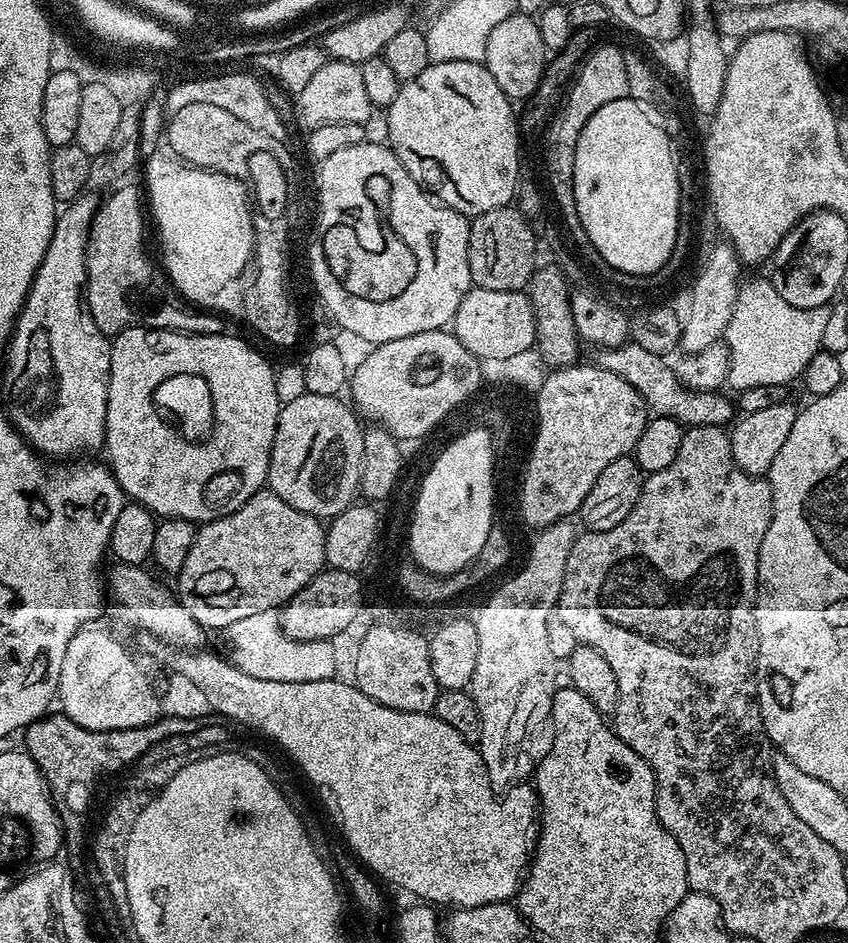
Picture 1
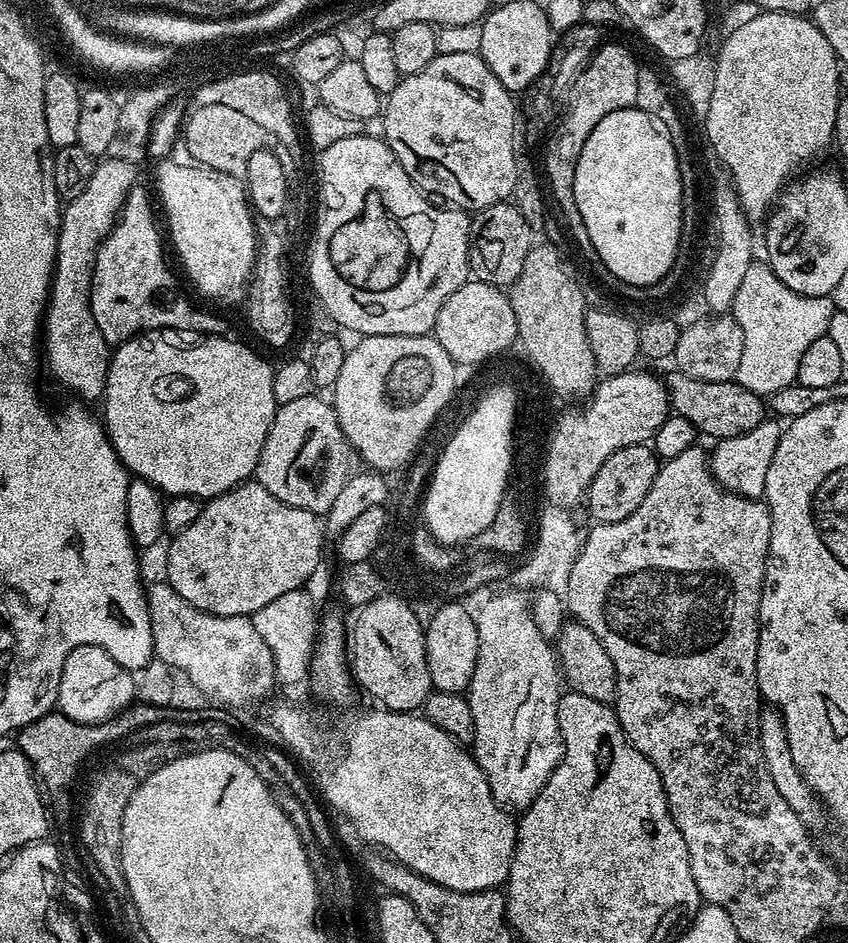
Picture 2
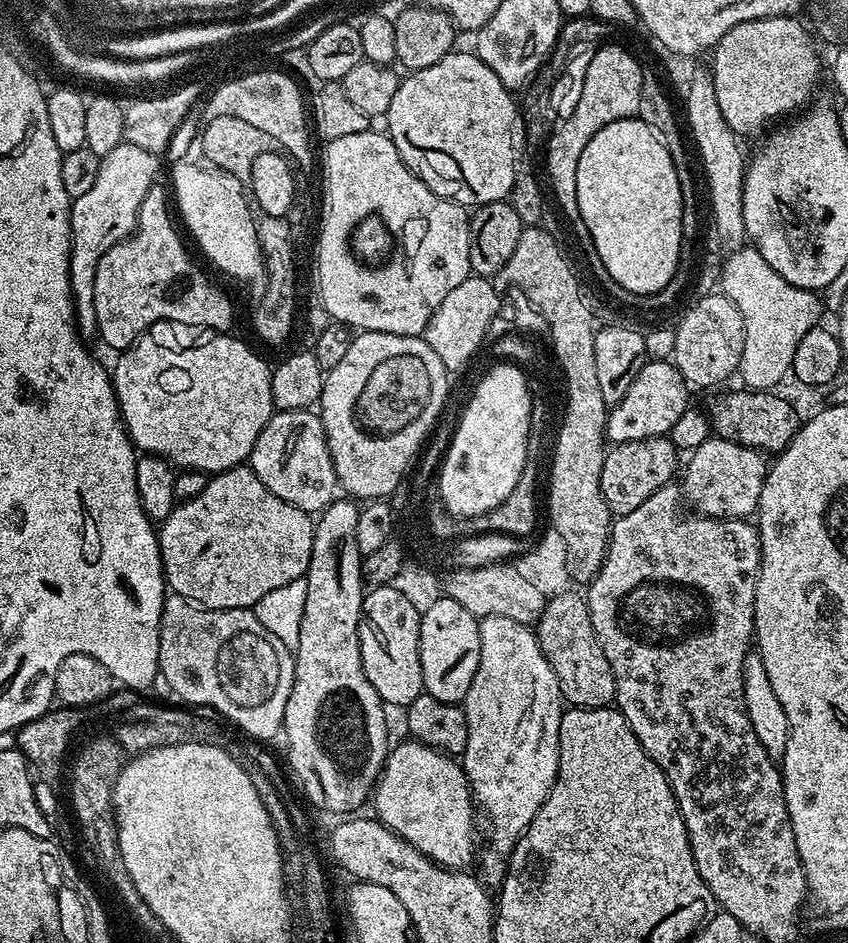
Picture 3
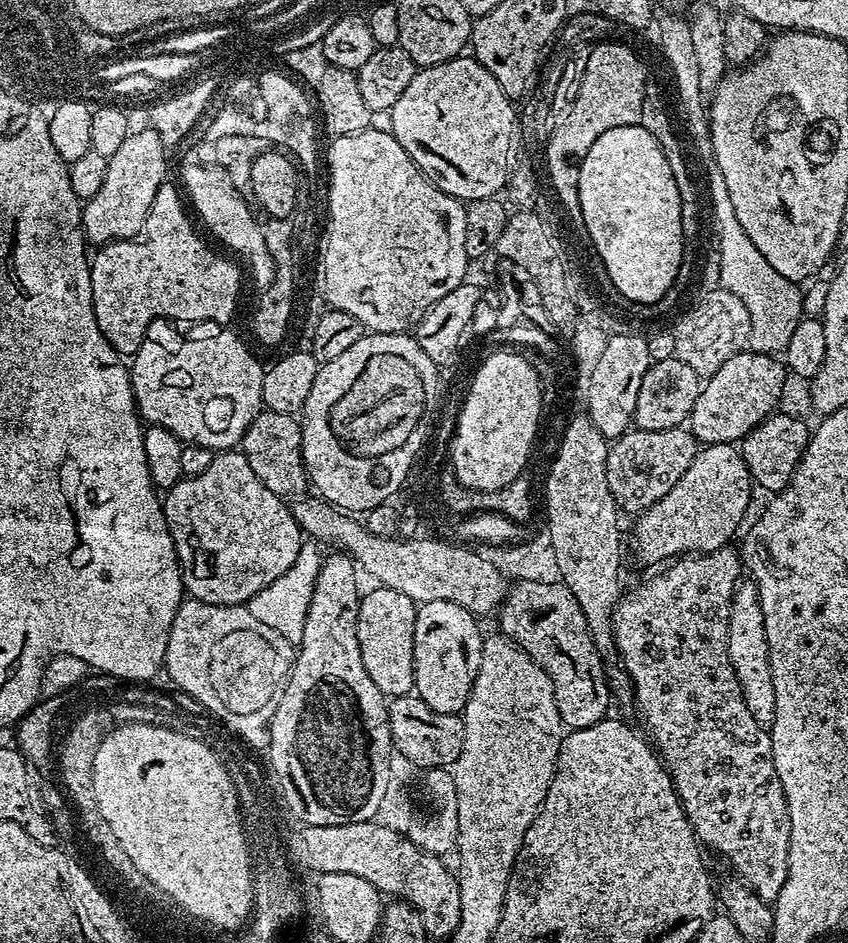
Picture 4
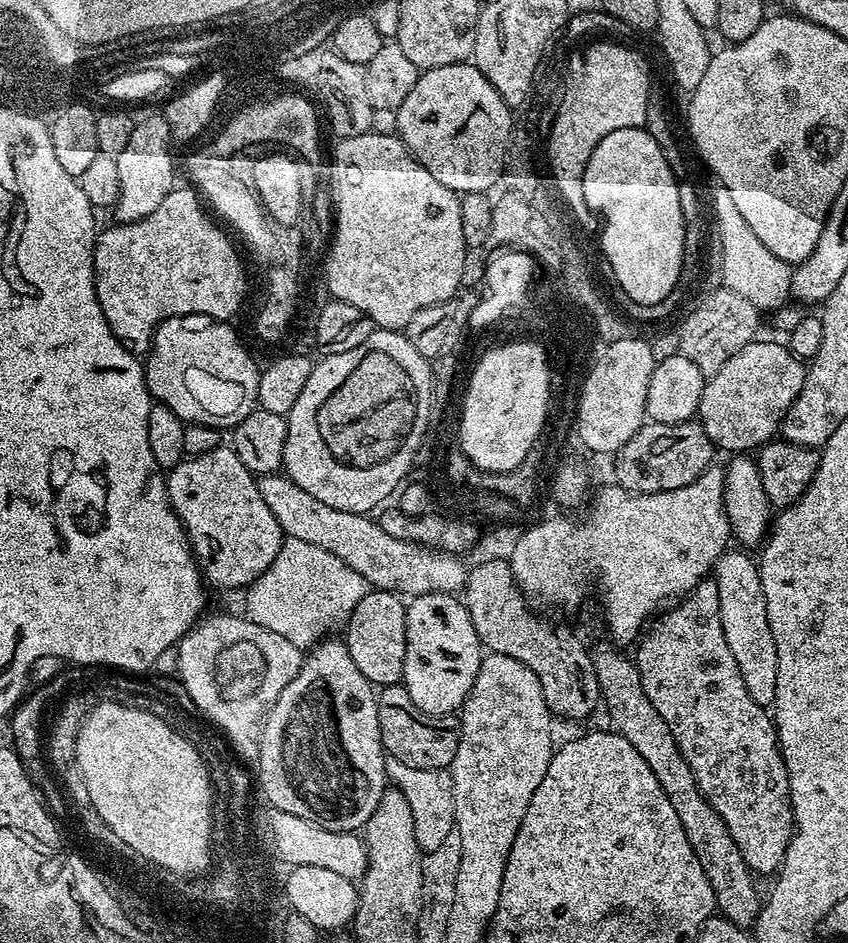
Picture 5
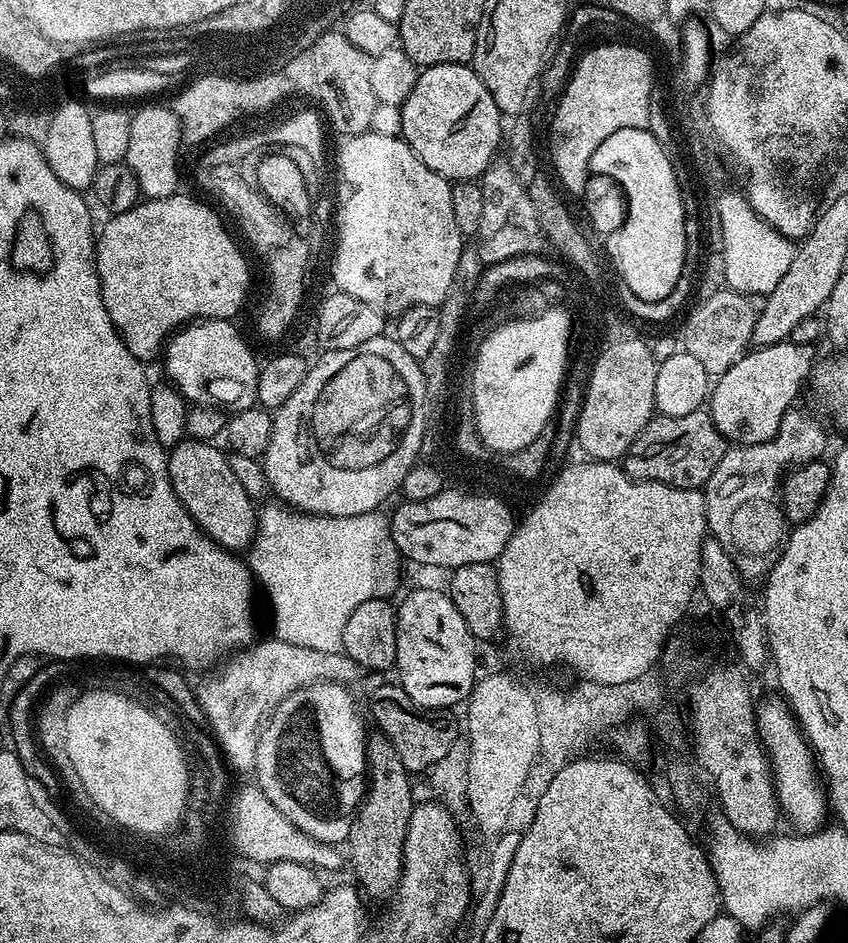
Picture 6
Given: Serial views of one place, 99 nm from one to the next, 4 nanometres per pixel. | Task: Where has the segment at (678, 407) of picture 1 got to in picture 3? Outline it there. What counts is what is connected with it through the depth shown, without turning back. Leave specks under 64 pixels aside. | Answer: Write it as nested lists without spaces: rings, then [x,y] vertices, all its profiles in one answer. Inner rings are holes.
[[[743,390],[744,392],[724,392],[712,404],[712,416],[710,412],[710,428],[715,435],[723,440],[734,440],[736,443],[754,448],[757,452],[765,454],[779,454],[784,451],[786,445],[796,436],[802,421],[793,407],[785,399],[776,398],[770,390]]]

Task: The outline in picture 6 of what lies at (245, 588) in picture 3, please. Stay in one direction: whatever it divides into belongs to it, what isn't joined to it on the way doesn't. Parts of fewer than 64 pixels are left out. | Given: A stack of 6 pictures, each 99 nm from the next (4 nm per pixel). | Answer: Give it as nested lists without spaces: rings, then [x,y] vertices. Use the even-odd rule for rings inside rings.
[[[185,438],[175,444],[168,452],[168,477],[174,494],[186,506],[194,522],[221,548],[239,553],[252,543],[256,532],[256,513],[258,511],[253,497],[242,490],[242,482],[230,470],[227,455],[216,449],[212,442]],[[241,548],[241,549],[240,549]]]

